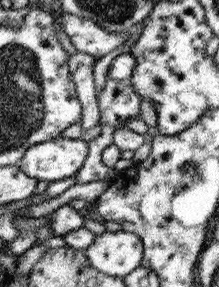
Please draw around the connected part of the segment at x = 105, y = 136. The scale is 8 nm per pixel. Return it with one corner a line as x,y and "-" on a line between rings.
107,123
100,124
100,135
88,143
88,151
83,165
75,174
75,184
87,184
87,182
105,181
110,168
103,165
100,154
103,148
112,142
112,131

